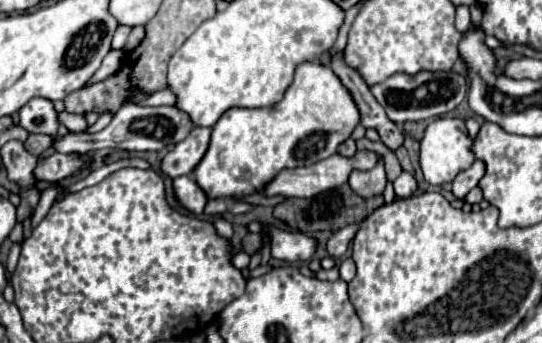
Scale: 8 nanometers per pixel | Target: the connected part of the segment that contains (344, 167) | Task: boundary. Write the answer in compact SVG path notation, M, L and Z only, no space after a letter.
M357 151L353 157L343 157L339 153L323 159L323 161L317 161L309 167L295 167L295 169L285 169L281 171L265 189L263 189L263 195L267 197L273 197L273 195L285 195L285 197L315 197L327 189L335 189L343 183L347 183L351 171L367 171L367 169L373 169L377 165L381 157L375 153L375 151Z

